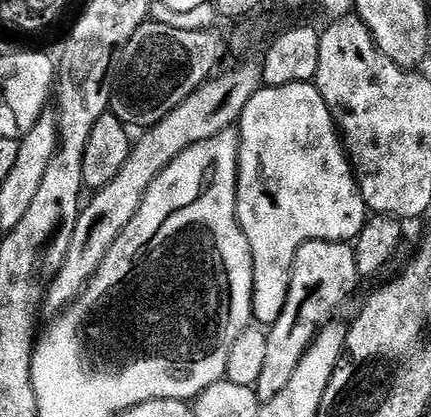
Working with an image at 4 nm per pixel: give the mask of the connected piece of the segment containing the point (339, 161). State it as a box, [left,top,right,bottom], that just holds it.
[236,82,368,325]

